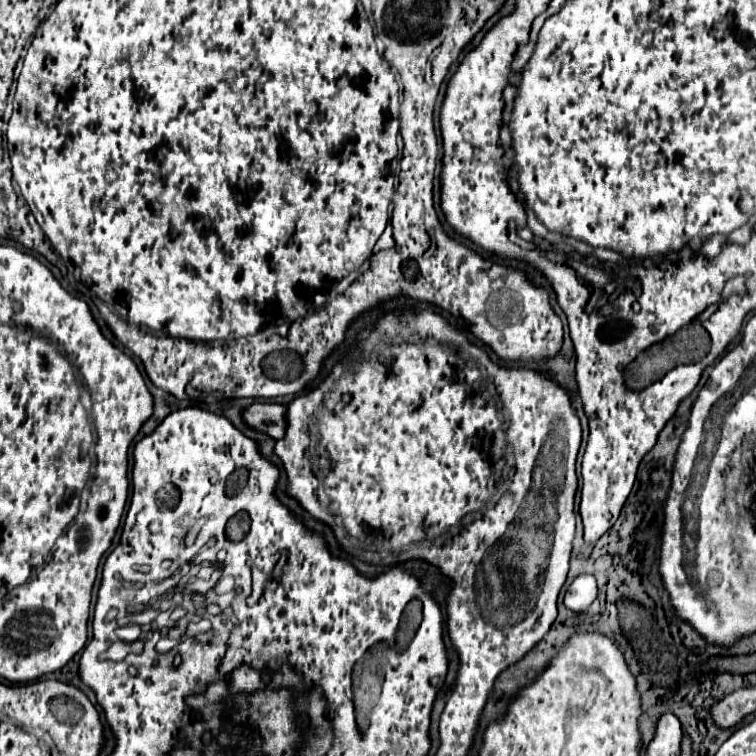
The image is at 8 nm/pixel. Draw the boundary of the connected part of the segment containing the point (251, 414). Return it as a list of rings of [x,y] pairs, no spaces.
[[[252,404],[244,412],[244,420],[260,432],[280,440],[288,428],[288,420],[284,418],[286,406],[284,404]]]

